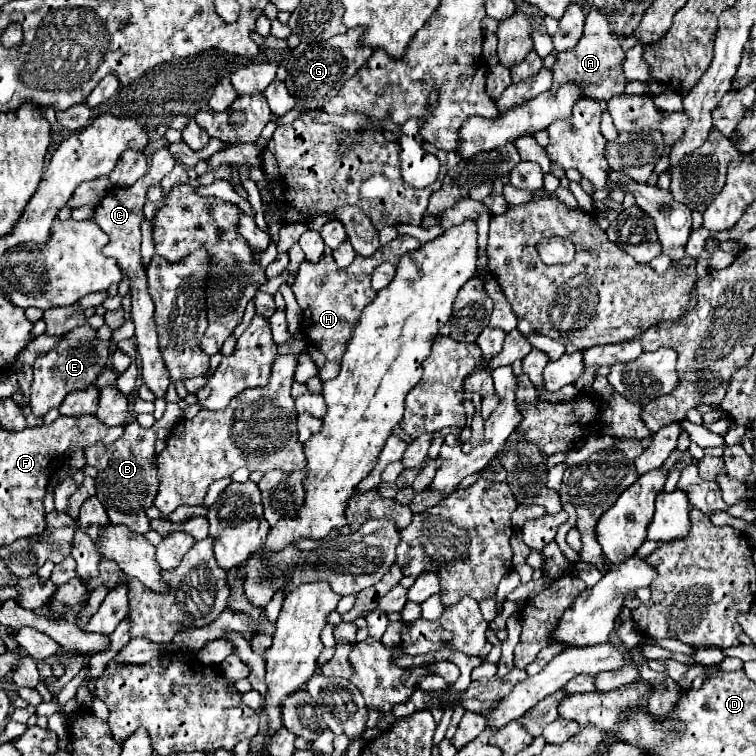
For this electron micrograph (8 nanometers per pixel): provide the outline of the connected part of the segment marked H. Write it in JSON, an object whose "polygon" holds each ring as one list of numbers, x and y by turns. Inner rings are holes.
{"polygon":[[400,236,392,240,388,246,382,246,374,256,364,258,356,256,354,262,348,268,338,268,332,256,320,258,320,262,312,264,304,260,300,268,296,270,296,278,292,284,292,292,304,312,304,336,314,342,314,346,324,352,326,364,320,370,320,380,326,382,330,378,336,378,340,372,340,354,344,354,344,346,348,346,348,336,352,336,352,330,356,328,356,322,366,308,376,298,376,292,370,286,370,276,382,260,390,260,392,264,398,264,400,256,416,250,420,242,411,236]]}

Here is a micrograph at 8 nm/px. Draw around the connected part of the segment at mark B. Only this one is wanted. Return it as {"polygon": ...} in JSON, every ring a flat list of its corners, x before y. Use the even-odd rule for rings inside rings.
{"polygon":[[167,403,165,414,154,424,154,428,142,428,136,420,124,426,124,434,120,440,108,444,108,446,90,446,84,450,86,464,98,468,96,476,96,496,104,504,110,522,124,524,132,532,148,532,150,530,150,518,146,516,146,510,152,506,156,490,158,490,158,474,152,466,154,456,154,442,156,442,156,430,160,428,173,428,182,420,182,410,178,404],[165,418,165,419,163,419]]}

